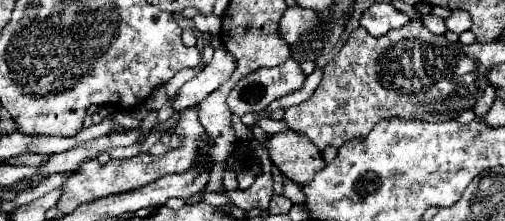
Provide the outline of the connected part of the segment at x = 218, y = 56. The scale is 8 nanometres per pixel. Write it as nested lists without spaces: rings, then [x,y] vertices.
[[[217,49],[211,63],[205,65],[205,69],[191,81],[187,81],[179,95],[175,97],[173,109],[175,111],[183,111],[187,107],[193,107],[197,103],[201,103],[209,93],[213,93],[219,85],[223,85],[231,73],[235,71],[235,57],[231,57],[231,53],[227,53],[227,49]]]

